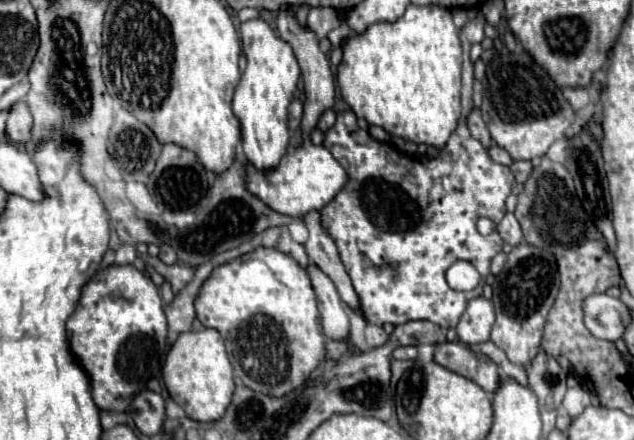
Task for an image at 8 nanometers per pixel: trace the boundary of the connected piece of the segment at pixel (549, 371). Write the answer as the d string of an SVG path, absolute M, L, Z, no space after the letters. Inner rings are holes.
M539 349L539 353L525 367L525 373L529 379L529 387L535 391L541 407L549 409L561 405L567 391L567 373L563 373L555 357Z

